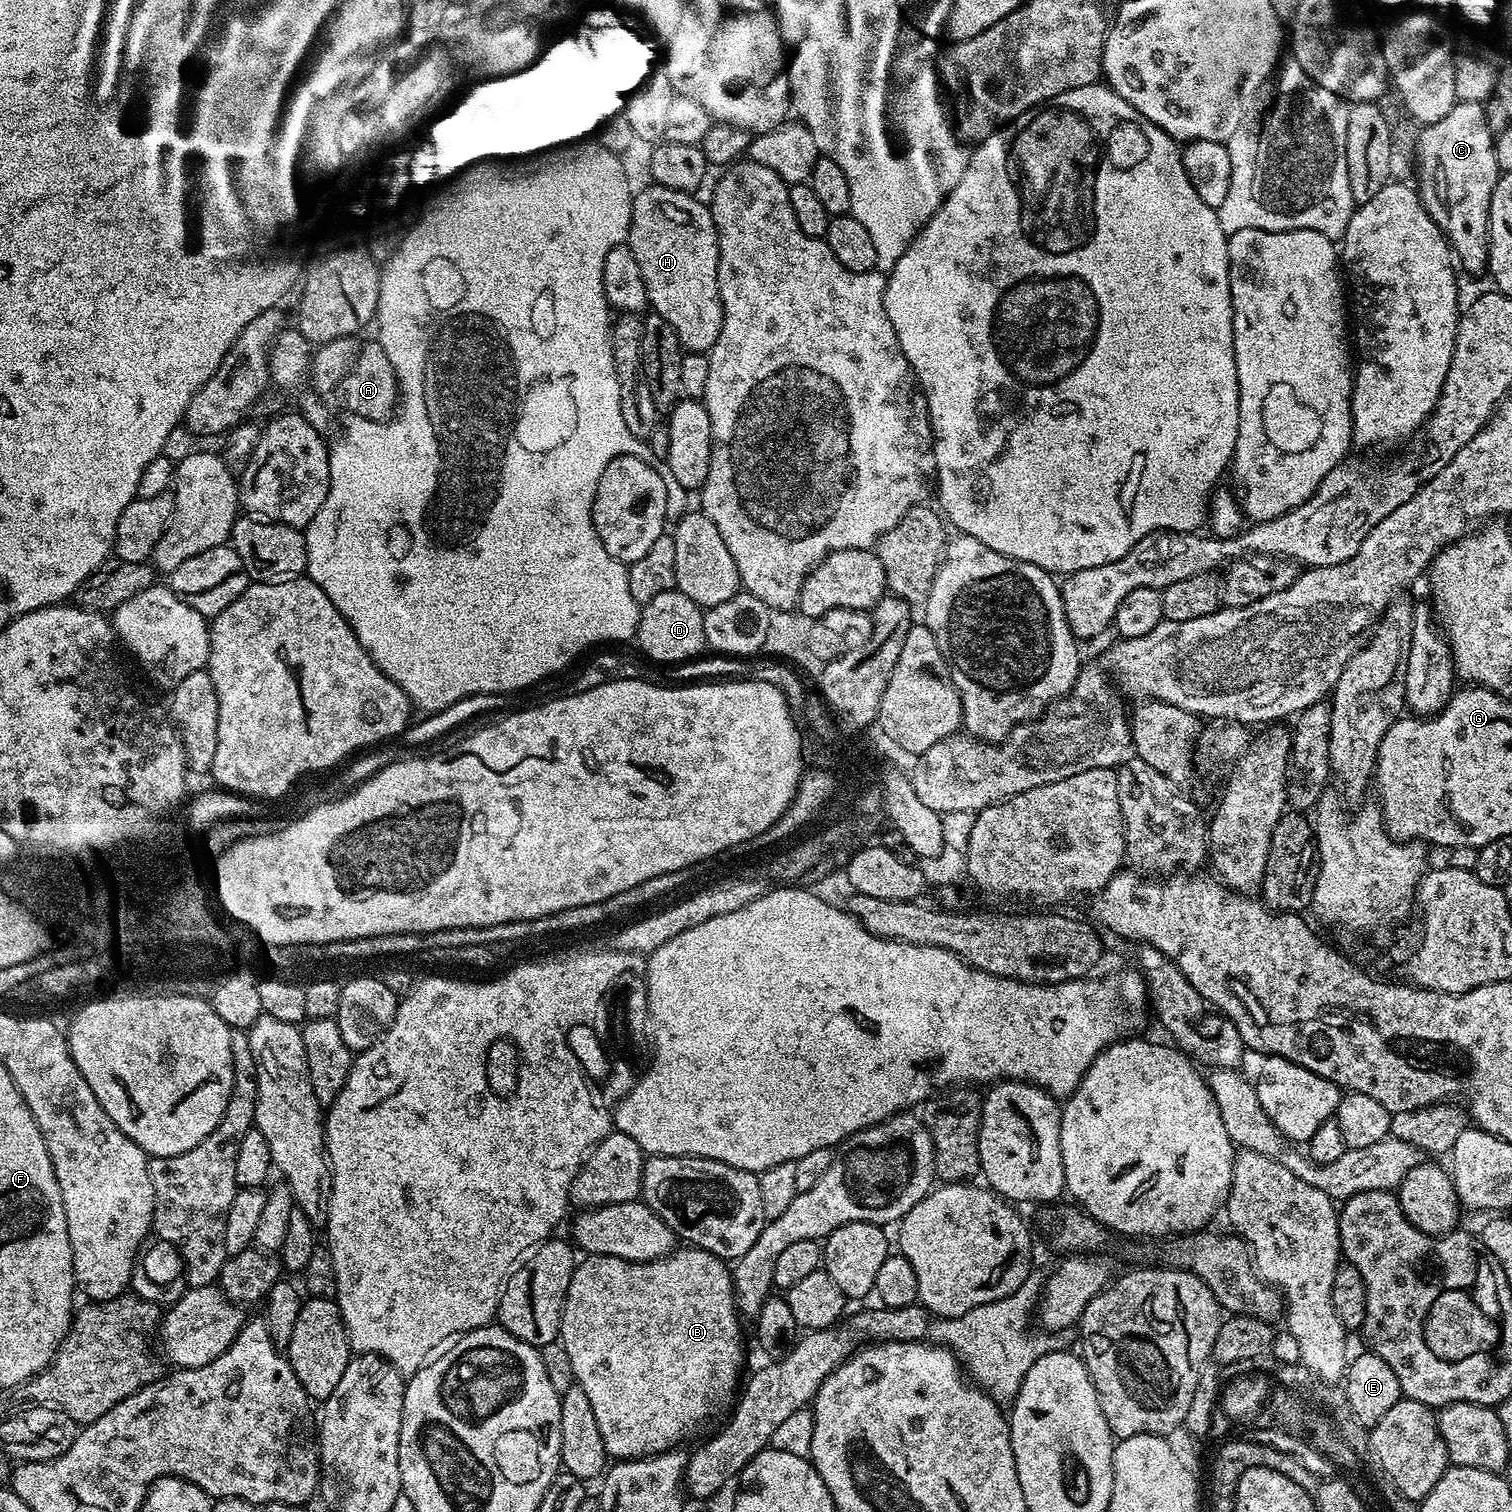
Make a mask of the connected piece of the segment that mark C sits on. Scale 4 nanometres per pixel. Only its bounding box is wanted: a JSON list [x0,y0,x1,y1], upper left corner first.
[1416,102,1502,273]

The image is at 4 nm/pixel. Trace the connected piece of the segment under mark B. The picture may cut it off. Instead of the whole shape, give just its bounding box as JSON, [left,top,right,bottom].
[560,1246,744,1461]

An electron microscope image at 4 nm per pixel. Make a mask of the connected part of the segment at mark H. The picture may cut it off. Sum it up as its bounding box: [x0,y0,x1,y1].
[627,187,724,354]

